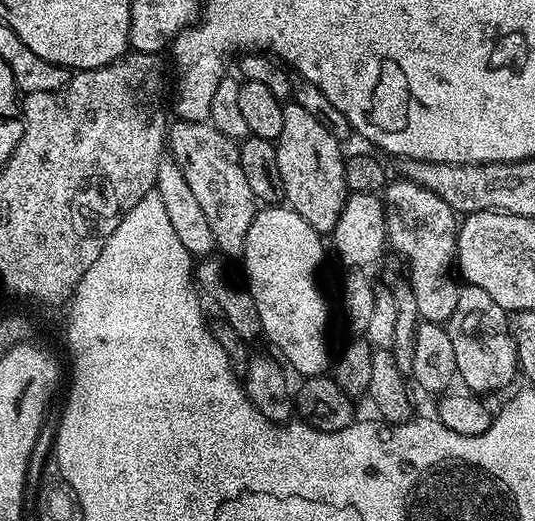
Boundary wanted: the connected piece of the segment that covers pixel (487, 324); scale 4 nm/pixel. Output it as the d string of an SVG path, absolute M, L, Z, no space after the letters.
M470 283L458 286L455 313L451 313L447 330L455 353L456 374L470 392L485 397L488 391L501 391L513 378L518 378L517 350L509 332L509 315L483 289Z

